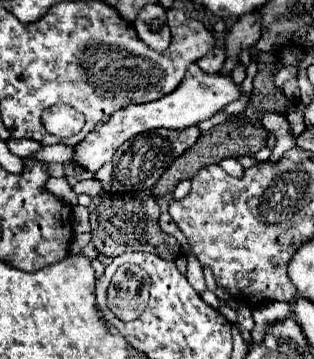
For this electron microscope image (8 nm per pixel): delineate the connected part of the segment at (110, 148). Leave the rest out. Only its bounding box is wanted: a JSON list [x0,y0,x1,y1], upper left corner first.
[73,63,241,173]

